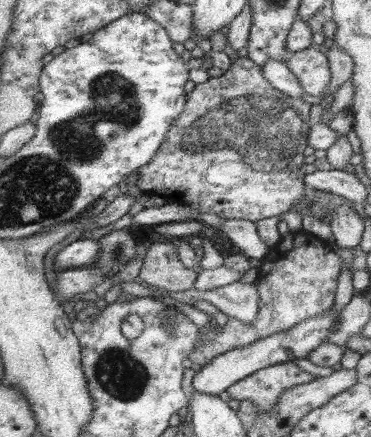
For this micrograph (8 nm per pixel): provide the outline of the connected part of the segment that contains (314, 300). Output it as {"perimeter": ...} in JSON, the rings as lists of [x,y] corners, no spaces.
{"perimeter":[[[292,230],[288,235],[282,236],[280,241],[270,248],[267,259],[261,265],[260,275],[255,280],[259,301],[256,321],[245,325],[234,318],[226,318],[221,332],[217,326],[212,326],[210,323],[214,336],[210,343],[204,339],[203,343],[194,349],[194,355],[190,355],[191,363],[204,367],[213,360],[209,359],[210,353],[211,357],[212,355],[216,357],[227,351],[248,346],[326,312],[334,306],[334,291],[340,271],[342,271],[342,259],[326,245],[326,241],[303,230],[299,232]]]}

